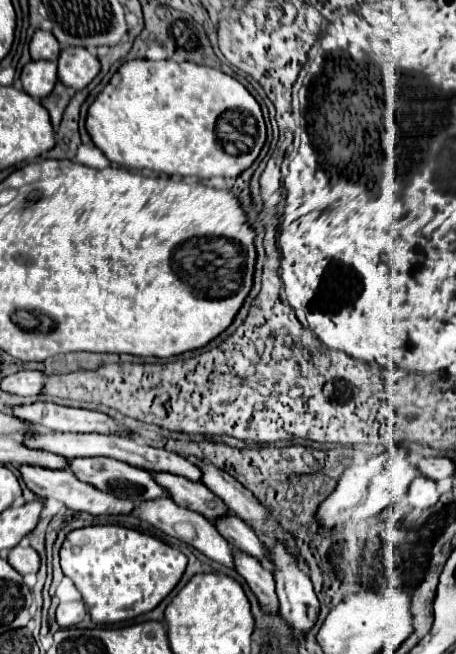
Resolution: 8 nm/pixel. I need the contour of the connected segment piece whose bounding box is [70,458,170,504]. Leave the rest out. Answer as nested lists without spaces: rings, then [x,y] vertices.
[[[74,458],[70,462],[72,472],[80,480],[90,482],[104,492],[112,492],[114,496],[128,496],[136,504],[170,496],[164,488],[160,488],[150,472],[126,462],[114,458]]]

